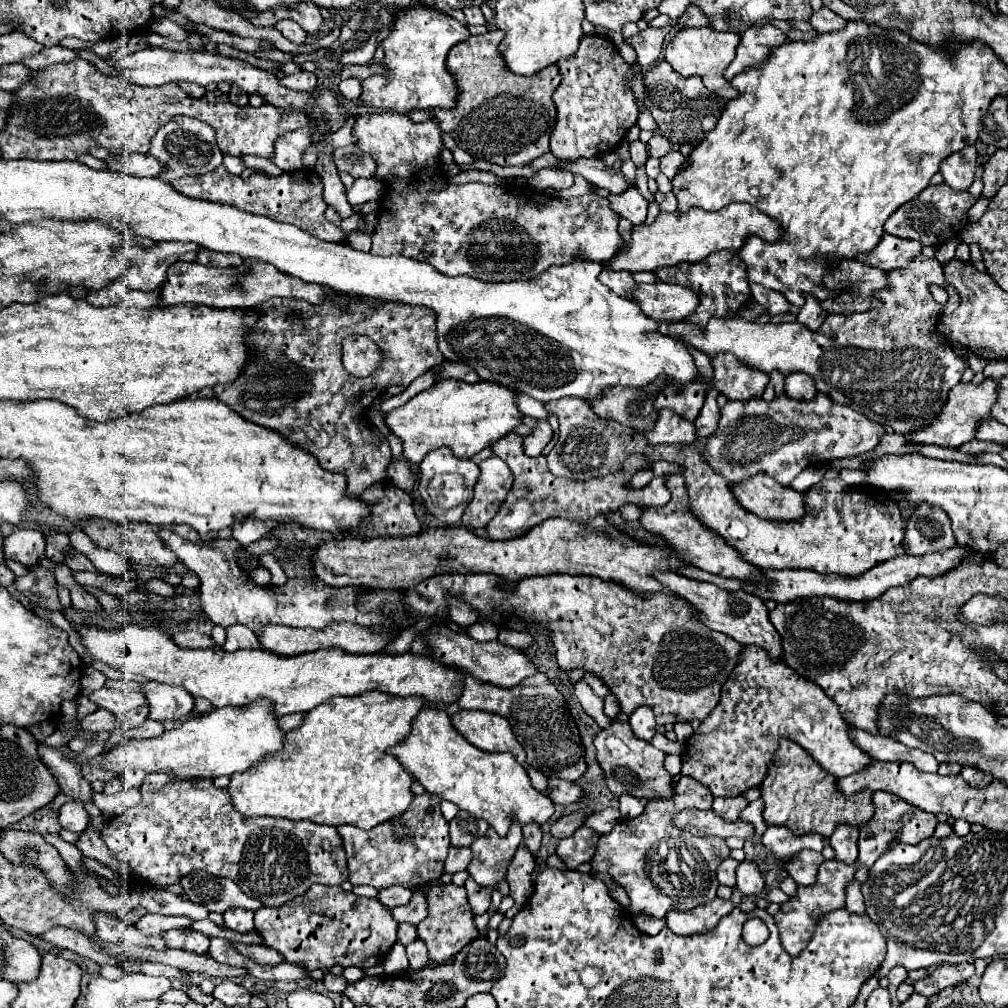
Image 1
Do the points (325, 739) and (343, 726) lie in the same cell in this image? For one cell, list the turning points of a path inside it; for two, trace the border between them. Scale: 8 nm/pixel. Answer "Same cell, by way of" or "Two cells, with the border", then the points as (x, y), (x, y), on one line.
Same cell, by way of (335, 737)

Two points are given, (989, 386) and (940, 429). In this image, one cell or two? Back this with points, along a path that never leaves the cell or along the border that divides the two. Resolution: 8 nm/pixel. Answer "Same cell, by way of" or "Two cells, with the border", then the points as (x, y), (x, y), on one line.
Same cell, by way of (951, 405)

